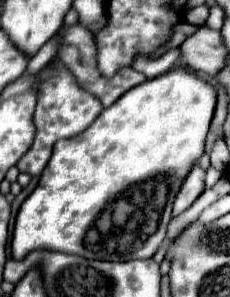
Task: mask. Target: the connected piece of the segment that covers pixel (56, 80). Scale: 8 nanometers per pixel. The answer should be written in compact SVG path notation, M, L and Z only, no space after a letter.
M54 58L52 60L54 66L46 68L40 74L40 88L38 88L38 106L34 112L34 126L36 126L36 134L34 134L34 142L30 146L30 150L18 160L16 168L20 172L26 172L30 176L40 176L44 166L48 164L50 156L52 156L52 146L56 144L56 140L60 138L72 138L80 132L84 132L94 120L96 116L102 112L102 104L98 104L98 100L94 96L90 96L88 92L84 92L78 84L76 78L68 72L68 68Z

